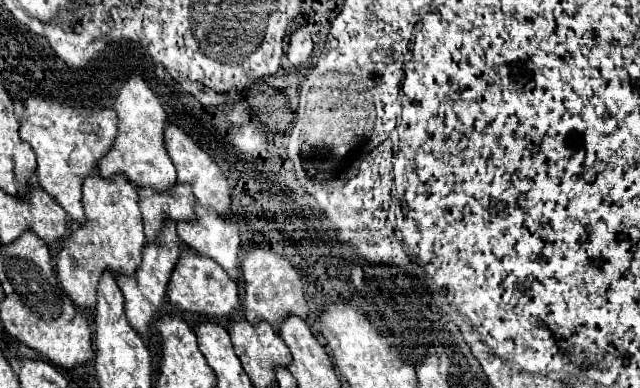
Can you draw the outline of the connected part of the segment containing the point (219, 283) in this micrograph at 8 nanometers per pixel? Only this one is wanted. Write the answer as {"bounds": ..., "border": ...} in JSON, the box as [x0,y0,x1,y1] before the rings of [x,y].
{"bounds":[167,250,239,320],"border":[[[193,250],[181,252],[181,256],[177,260],[177,268],[173,270],[173,276],[169,280],[167,294],[175,308],[209,318],[209,320],[231,316],[239,308],[237,282],[231,280],[229,274],[217,262],[197,254]]]}

